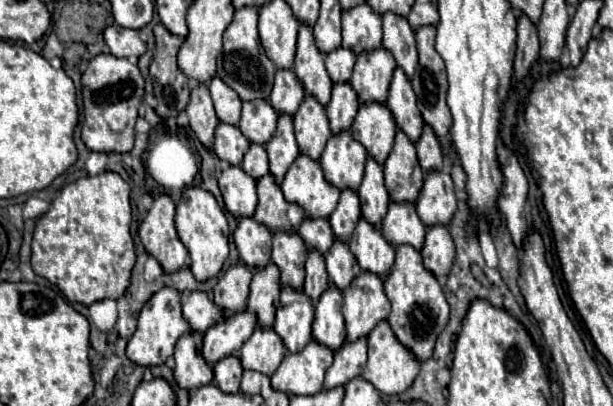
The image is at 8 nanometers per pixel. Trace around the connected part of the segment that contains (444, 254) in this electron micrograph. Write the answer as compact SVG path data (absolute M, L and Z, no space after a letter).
M443 224L427 226L421 256L425 268L431 270L437 278L447 276L447 270L451 270L451 262L455 258L455 246L449 230Z

